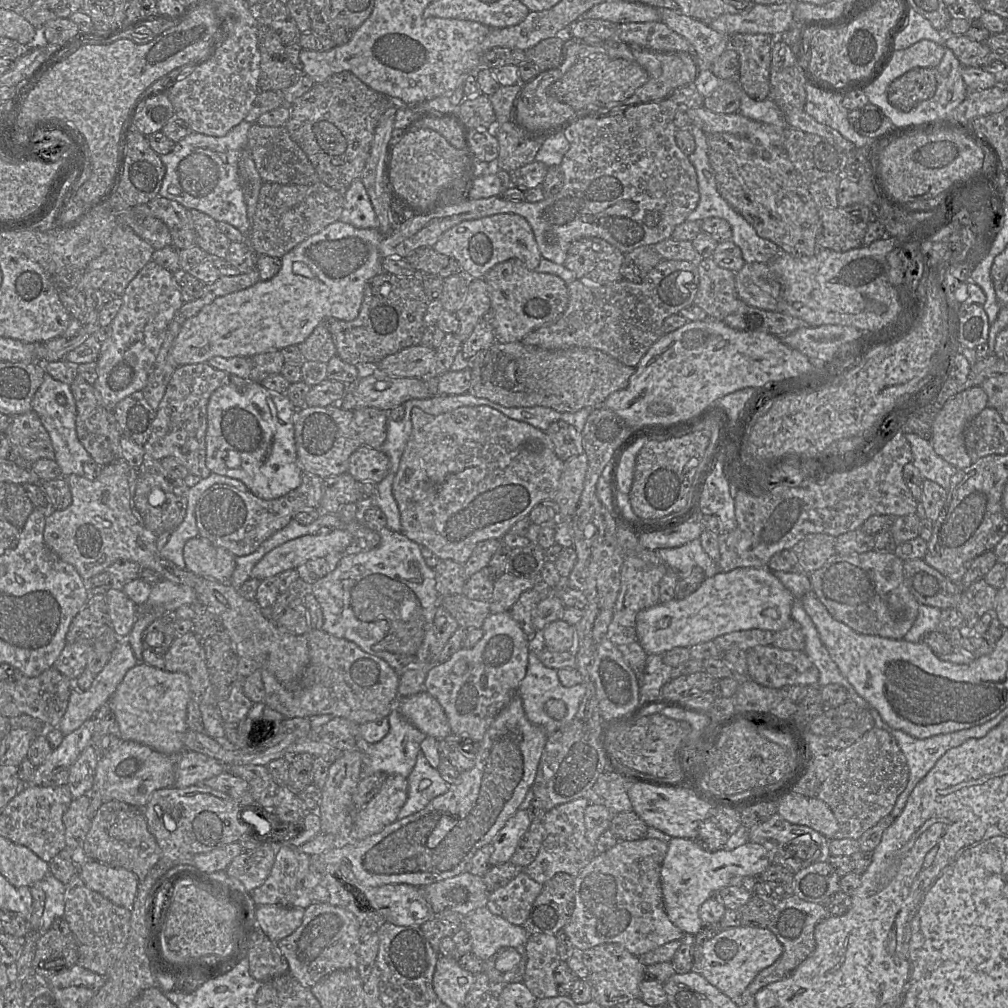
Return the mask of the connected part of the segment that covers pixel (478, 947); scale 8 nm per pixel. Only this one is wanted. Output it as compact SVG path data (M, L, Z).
M487 906L465 915L463 928L471 936L471 953L483 962L501 949L525 945L529 936L523 926L493 914Z

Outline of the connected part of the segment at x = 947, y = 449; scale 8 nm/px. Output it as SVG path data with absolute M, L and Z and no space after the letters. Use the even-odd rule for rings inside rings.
M973 386L948 399L937 413L932 424L931 444L935 452L957 469L972 464L964 443L964 430L968 423L988 406L988 397L981 386Z

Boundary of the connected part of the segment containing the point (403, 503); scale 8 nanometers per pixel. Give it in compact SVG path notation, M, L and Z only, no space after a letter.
M463 406L440 415L431 415L414 407L411 412L411 422L412 432L394 477L392 492L400 512L401 533L420 547L431 550L440 560L450 559L459 564L465 564L479 542L489 539L502 540L516 522L529 516L538 503L554 500L565 462L555 454L553 443L546 432L528 423L511 419L489 406Z

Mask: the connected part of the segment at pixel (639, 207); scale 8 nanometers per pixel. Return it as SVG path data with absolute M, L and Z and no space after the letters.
M668 99L663 102L649 102L643 104L637 104L629 106L623 110L619 110L613 115L604 115L603 117L588 117L581 119L570 127L568 127L563 133L567 141L569 142L569 150L564 155L563 160L560 164L560 168L563 171L563 186L561 190L553 195L547 196L542 201L530 203L527 201L523 202L512 202L504 199L502 196L493 196L489 198L480 198L480 199L467 199L459 204L447 206L441 208L433 213L422 216L415 216L405 219L401 223L394 223L393 228L388 234L383 234L382 240L379 244L379 253L382 259L386 257L403 257L406 258L410 253L415 251L418 248L433 248L440 236L452 228L453 226L459 224L460 222L467 220L475 220L487 216L492 216L495 214L501 213L512 213L524 217L530 224L537 246L543 258L548 259L556 264L563 265L568 249L570 245L579 239L582 238L602 238L608 243L612 244L618 248L622 253L626 254L632 250L647 245L655 245L658 242L672 238L672 233L674 229L686 221L688 215L696 208L699 202L699 189L697 183L697 175L695 168L690 163L688 156L686 156L681 149L677 146L675 140L675 134L678 130L674 125L674 117L679 109L679 105L674 102L672 99Z

